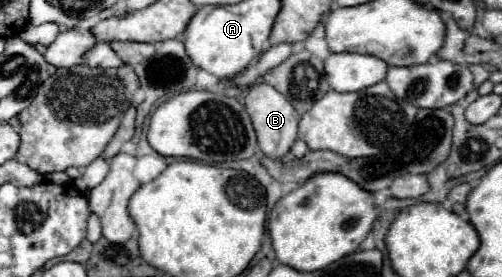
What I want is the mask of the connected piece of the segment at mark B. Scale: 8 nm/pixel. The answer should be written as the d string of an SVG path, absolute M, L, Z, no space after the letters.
M257 82L249 88L249 94L245 98L245 108L251 116L251 122L255 126L257 132L257 142L261 152L267 158L281 158L285 156L295 138L297 138L297 124L299 124L299 112L291 106L291 102L287 102L287 98L283 98L283 94L279 94L273 86L269 86L267 82Z

